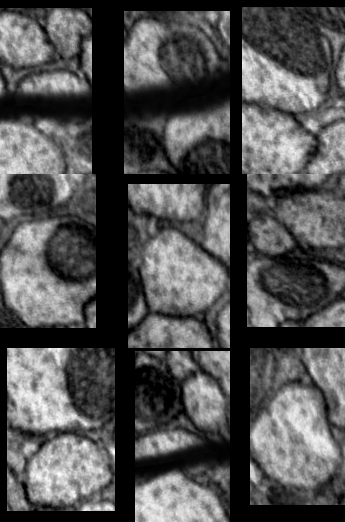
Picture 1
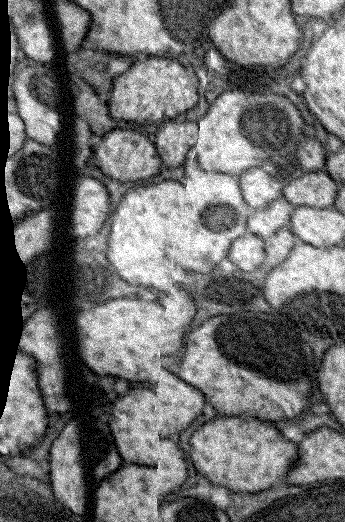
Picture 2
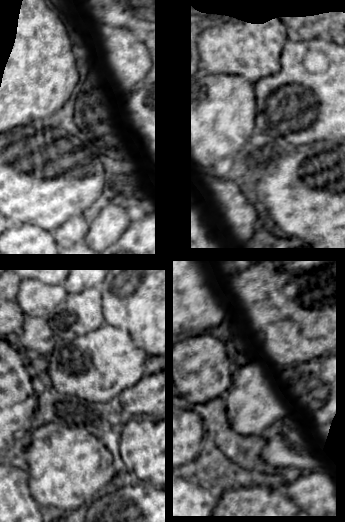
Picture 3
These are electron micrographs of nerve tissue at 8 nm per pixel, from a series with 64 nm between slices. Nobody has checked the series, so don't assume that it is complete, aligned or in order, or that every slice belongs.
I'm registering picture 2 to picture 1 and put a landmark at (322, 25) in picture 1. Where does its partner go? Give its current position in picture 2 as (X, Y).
(304, 330)

